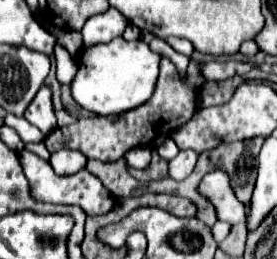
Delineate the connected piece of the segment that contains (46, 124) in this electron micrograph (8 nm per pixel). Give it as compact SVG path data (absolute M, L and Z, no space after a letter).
M43 85L35 99L31 101L31 107L25 111L25 119L35 125L43 135L49 135L57 127L57 119L53 113L53 101L51 101L51 87Z

